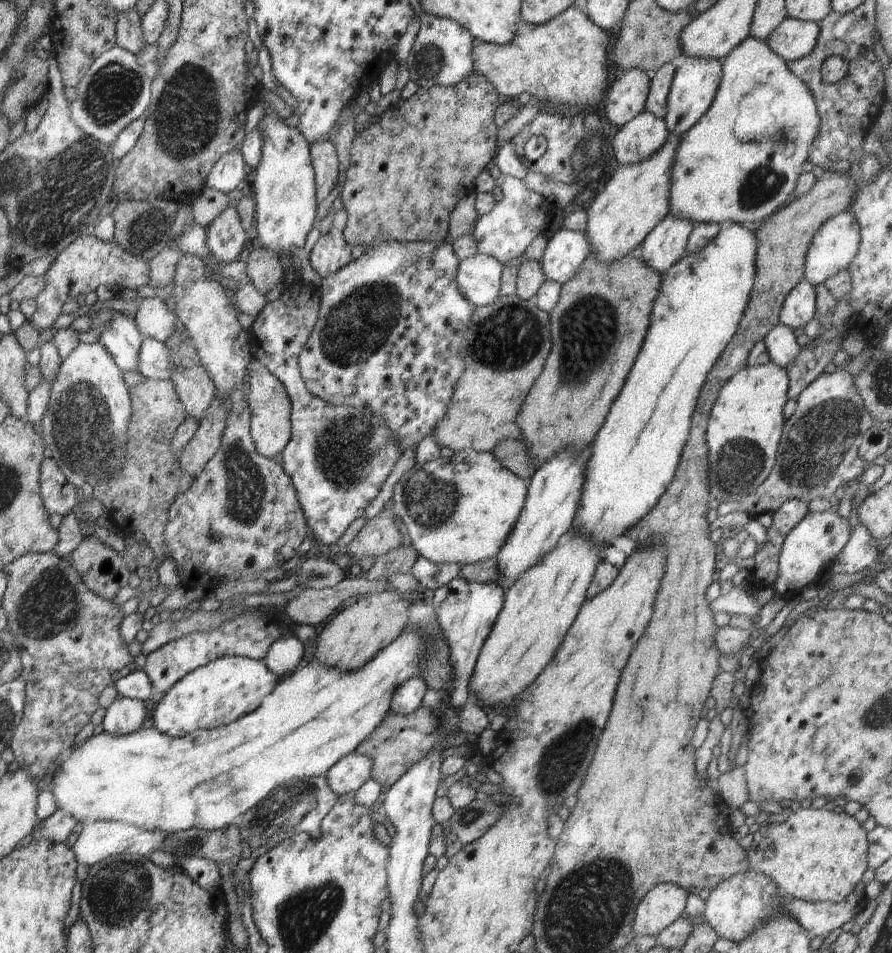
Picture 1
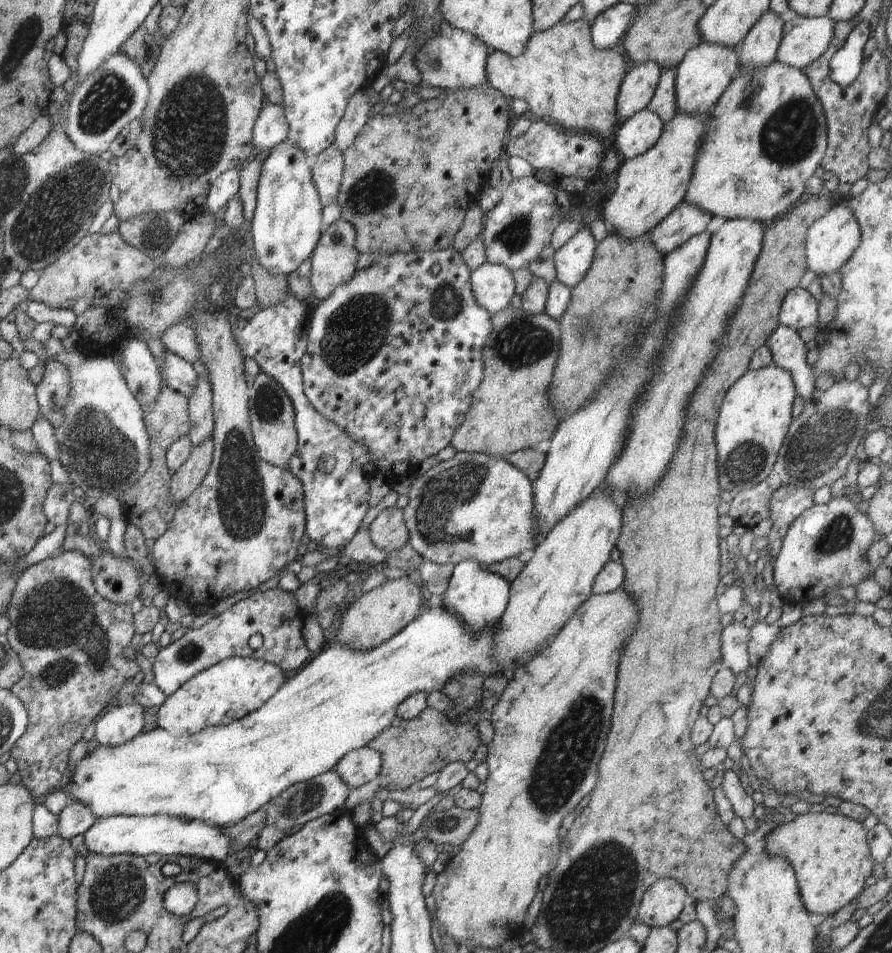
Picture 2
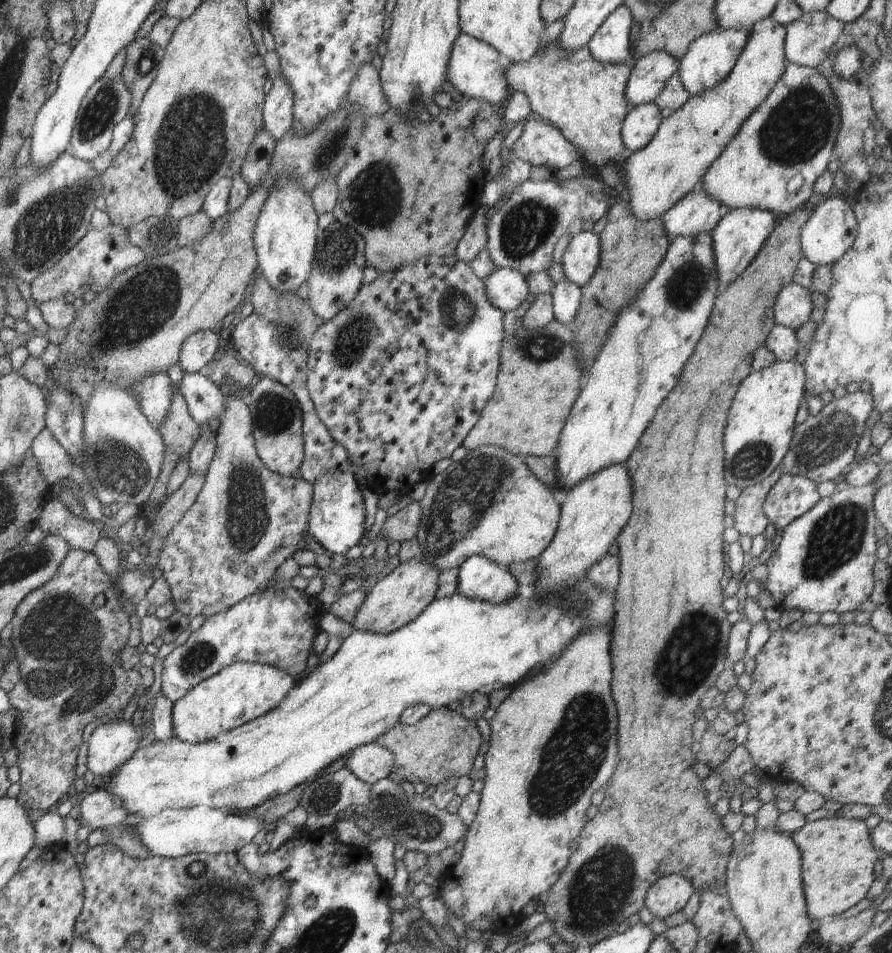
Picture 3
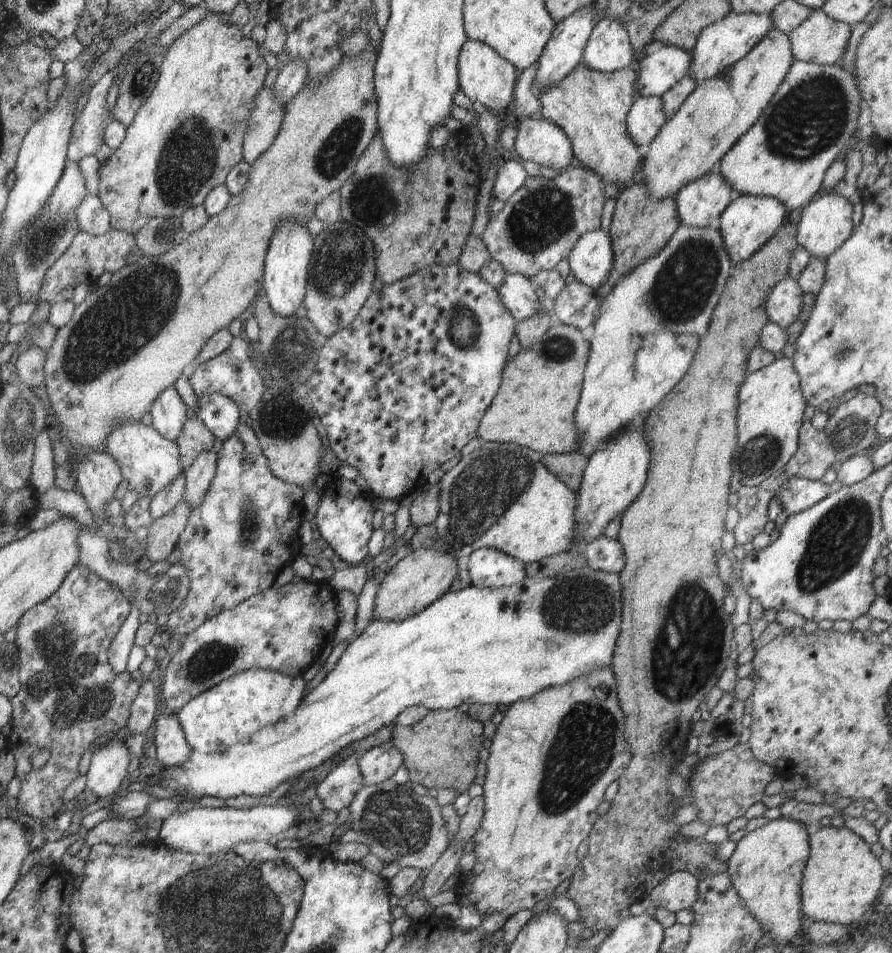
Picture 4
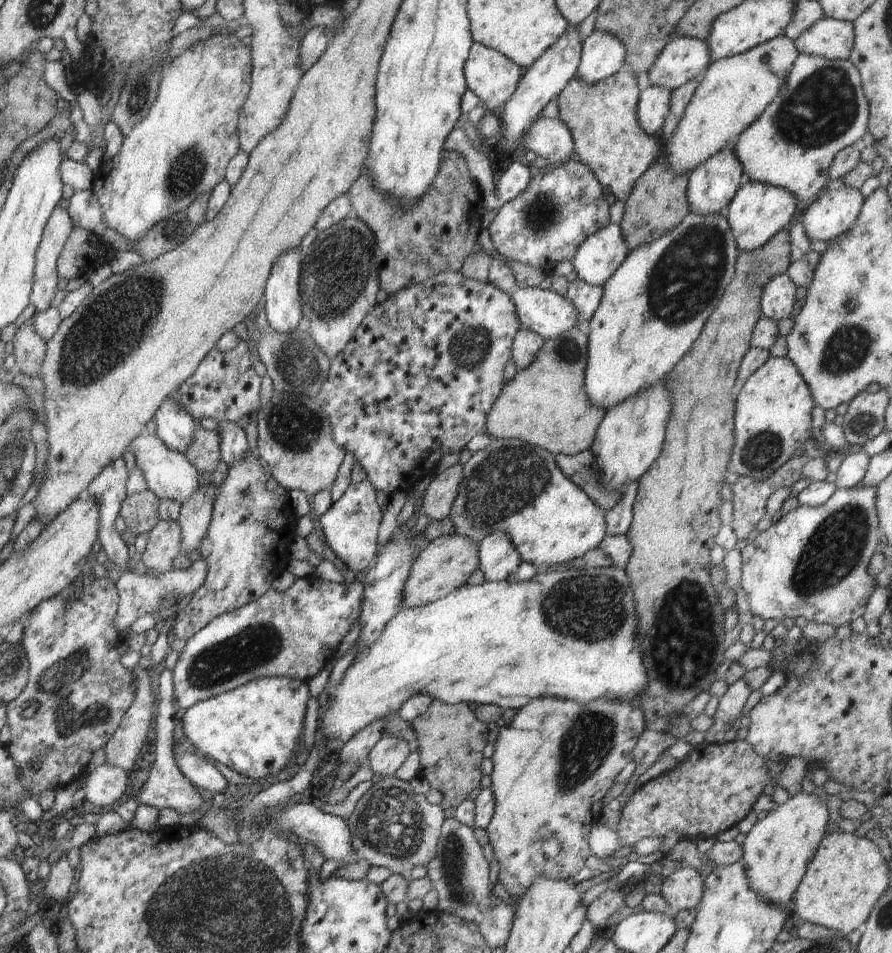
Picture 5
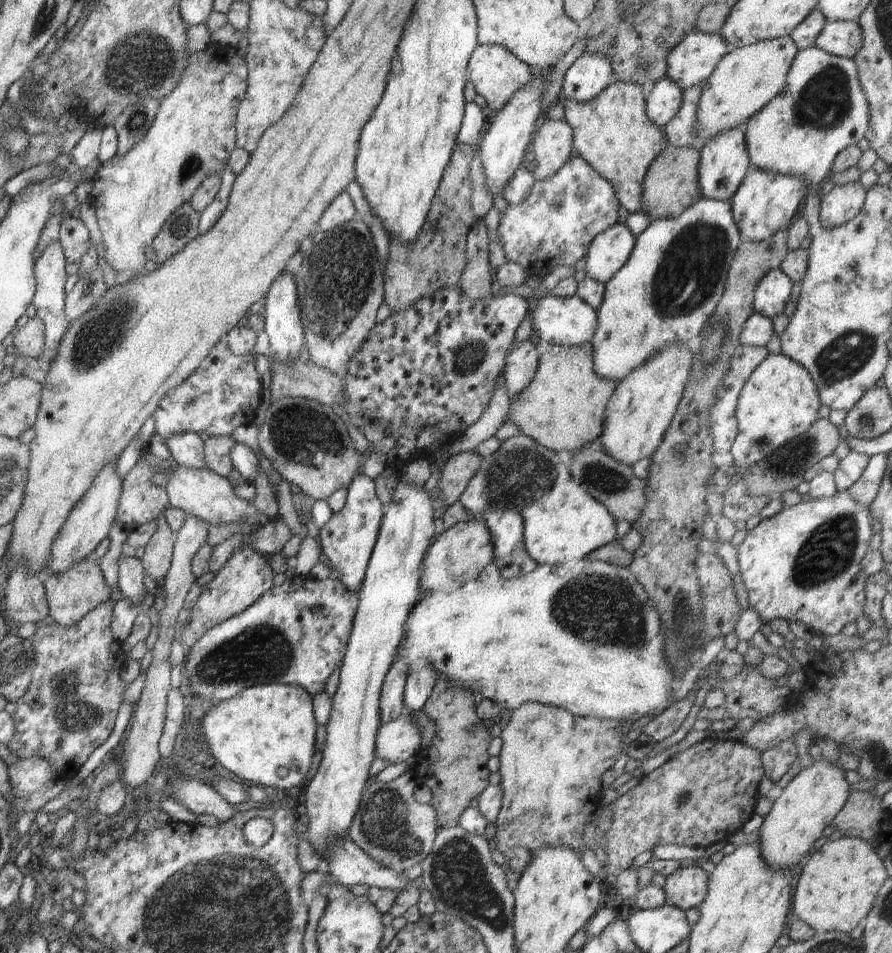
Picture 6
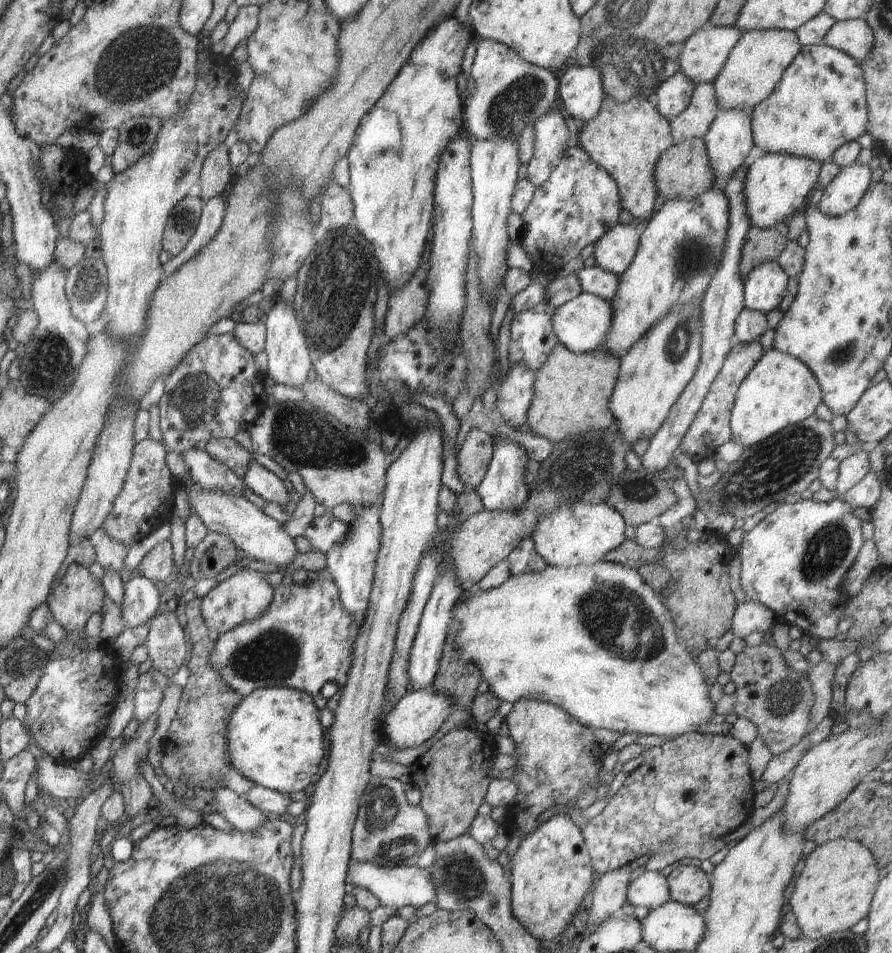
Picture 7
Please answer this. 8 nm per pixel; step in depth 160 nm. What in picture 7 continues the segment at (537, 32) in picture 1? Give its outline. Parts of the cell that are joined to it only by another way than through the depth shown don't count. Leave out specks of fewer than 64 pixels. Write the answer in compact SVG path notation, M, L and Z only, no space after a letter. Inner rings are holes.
M642 95L632 96L626 102L605 97L595 117L583 123L576 144L603 168L617 184L622 208L635 218L635 223L653 216L657 193L653 174L659 156L675 142L671 126L656 107Z

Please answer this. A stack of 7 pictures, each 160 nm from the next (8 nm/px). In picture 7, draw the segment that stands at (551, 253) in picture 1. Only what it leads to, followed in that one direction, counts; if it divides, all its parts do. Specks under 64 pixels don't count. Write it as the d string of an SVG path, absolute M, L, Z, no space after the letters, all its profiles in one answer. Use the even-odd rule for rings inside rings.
M635 222L616 223L604 236L595 242L595 264L602 270L621 275L636 254L641 227Z

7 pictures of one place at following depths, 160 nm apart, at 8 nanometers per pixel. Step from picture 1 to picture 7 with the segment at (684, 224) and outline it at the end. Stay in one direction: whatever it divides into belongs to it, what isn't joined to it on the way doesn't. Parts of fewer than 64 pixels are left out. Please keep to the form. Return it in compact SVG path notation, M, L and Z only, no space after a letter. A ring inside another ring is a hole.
M744 109L718 110L708 132L703 136L709 168L713 173L714 189L724 192L725 186L733 178L733 175L746 165L746 158L753 146L753 132L750 111Z

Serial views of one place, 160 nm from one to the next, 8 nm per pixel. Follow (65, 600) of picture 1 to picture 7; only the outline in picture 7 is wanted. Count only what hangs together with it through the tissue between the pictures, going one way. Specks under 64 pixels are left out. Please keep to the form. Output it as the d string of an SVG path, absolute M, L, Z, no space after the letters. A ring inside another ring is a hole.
M94 613L87 620L84 629L69 633L67 639L54 643L56 651L53 654L47 653L48 658L41 668L43 673L33 694L25 702L27 715L19 723L29 734L31 742L65 765L82 759L103 736L98 725L102 718L107 718L116 705L116 694L122 685L123 661L101 639L102 623L101 613Z

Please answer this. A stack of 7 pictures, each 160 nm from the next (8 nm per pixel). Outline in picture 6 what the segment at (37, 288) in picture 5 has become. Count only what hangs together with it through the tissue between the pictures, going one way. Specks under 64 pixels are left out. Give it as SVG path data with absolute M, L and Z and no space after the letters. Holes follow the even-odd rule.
M59 241L50 242L44 248L42 255L35 260L36 292L33 304L34 308L36 308L36 316L42 320L45 326L45 347L43 348L43 356L40 360L44 369L47 369L48 362L53 359L58 343L62 340L63 334L70 324L65 315L66 294L64 293L64 283L66 282L67 274L64 267L66 264L66 257Z

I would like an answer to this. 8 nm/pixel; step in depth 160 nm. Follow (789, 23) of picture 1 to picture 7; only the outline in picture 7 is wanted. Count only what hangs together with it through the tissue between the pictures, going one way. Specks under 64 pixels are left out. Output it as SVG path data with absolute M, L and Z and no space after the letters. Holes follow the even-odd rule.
M864 19L836 21L824 35L822 44L849 54L857 61L869 55L874 35Z

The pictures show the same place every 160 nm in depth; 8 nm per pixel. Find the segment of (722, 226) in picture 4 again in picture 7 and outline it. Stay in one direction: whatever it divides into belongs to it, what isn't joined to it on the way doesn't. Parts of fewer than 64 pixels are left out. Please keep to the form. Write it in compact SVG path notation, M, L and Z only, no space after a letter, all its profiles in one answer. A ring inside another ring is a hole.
M772 153L757 159L747 168L744 183L745 213L751 226L769 229L783 223L796 210L803 210L818 186L821 164L812 159Z

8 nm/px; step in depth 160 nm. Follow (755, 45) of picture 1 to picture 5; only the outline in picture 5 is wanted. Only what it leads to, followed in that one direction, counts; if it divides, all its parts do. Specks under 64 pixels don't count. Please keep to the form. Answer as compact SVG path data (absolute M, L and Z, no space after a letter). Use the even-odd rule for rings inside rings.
M800 53L778 96L742 132L732 149L751 181L786 189L798 200L814 200L821 195L830 180L829 168L834 157L860 140L866 134L868 125L869 104L861 85L861 76L850 60L831 61Z

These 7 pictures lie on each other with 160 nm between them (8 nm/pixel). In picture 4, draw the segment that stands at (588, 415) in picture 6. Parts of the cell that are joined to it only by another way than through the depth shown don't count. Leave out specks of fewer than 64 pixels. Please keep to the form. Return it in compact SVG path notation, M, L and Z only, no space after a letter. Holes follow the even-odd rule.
M554 321L551 327L543 334L543 337L538 342L535 342L531 347L524 347L523 349L521 348L514 358L509 356L502 371L502 382L499 391L496 393L491 405L487 408L487 411L481 418L477 430L478 438L480 438L480 440L484 443L514 443L520 445L521 447L532 449L533 451L540 453L542 456L554 453L571 453L574 451L577 447L577 432L575 431L574 426L574 413L580 398L580 391L582 390L585 368L589 357L589 350L589 342L584 339L581 329Z

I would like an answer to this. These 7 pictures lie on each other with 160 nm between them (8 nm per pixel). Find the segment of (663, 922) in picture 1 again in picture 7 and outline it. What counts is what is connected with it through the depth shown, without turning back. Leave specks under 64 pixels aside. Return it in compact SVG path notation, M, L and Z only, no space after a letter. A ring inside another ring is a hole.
M678 865L668 876L670 898L680 904L693 907L709 896L710 875L694 865Z

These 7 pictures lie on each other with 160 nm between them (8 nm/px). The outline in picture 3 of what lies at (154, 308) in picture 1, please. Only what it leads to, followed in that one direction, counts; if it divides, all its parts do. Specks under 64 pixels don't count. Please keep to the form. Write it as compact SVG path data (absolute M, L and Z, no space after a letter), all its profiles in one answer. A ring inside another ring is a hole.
M217 330L200 331L186 337L179 352L178 365L189 373L203 372L213 361L220 340Z

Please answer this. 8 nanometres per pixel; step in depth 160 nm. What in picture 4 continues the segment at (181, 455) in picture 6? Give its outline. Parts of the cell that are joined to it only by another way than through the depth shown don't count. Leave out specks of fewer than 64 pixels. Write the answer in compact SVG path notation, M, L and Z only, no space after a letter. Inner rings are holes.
M174 387L163 390L153 402L150 410L151 425L168 440L175 441L182 430L182 425L191 411L178 395Z

